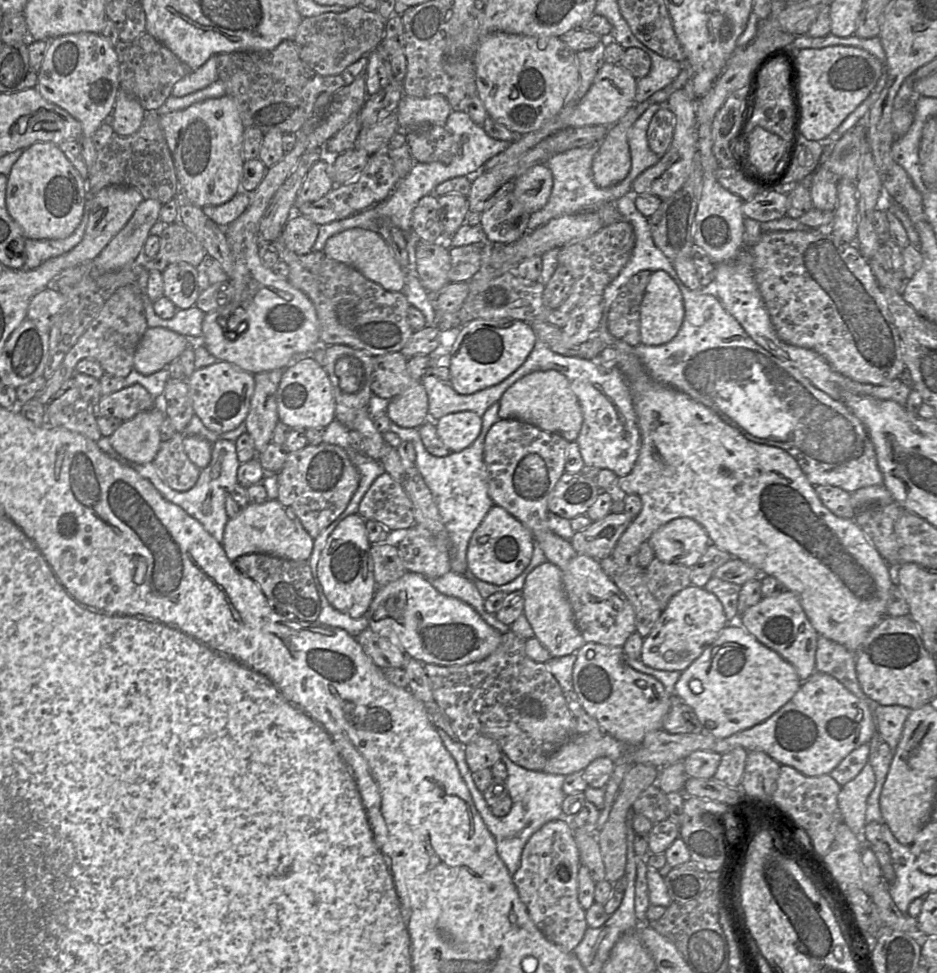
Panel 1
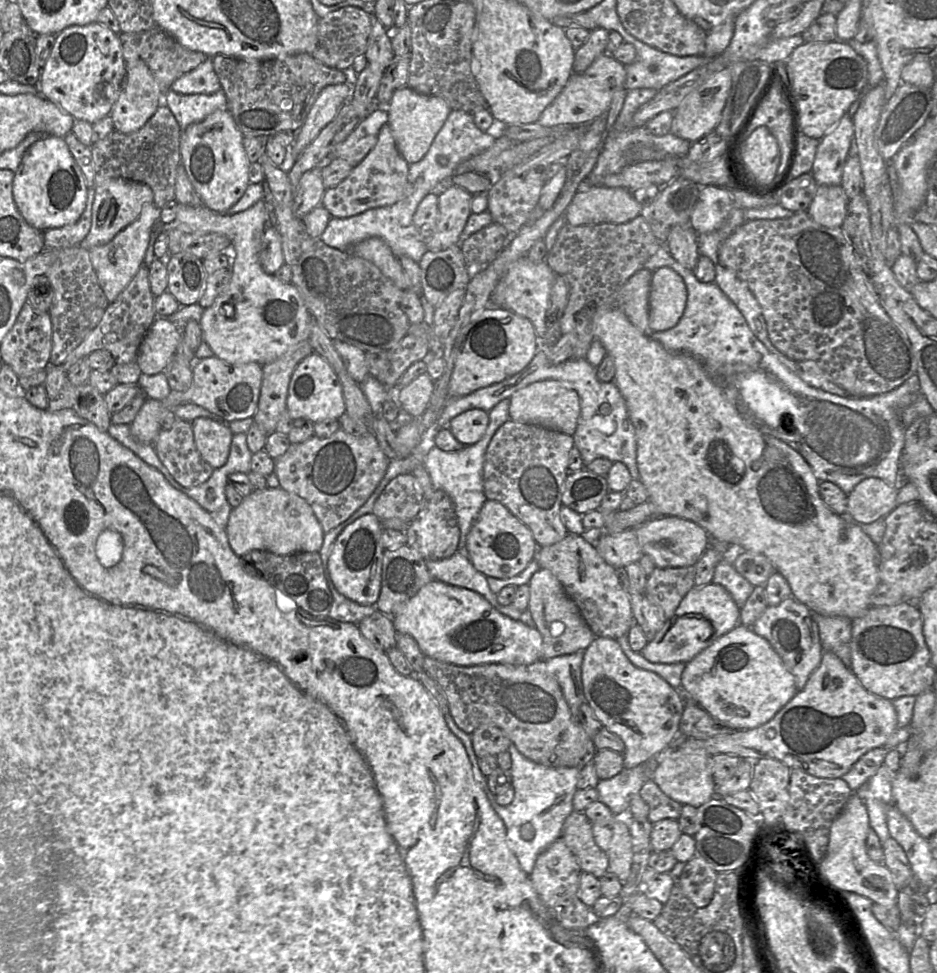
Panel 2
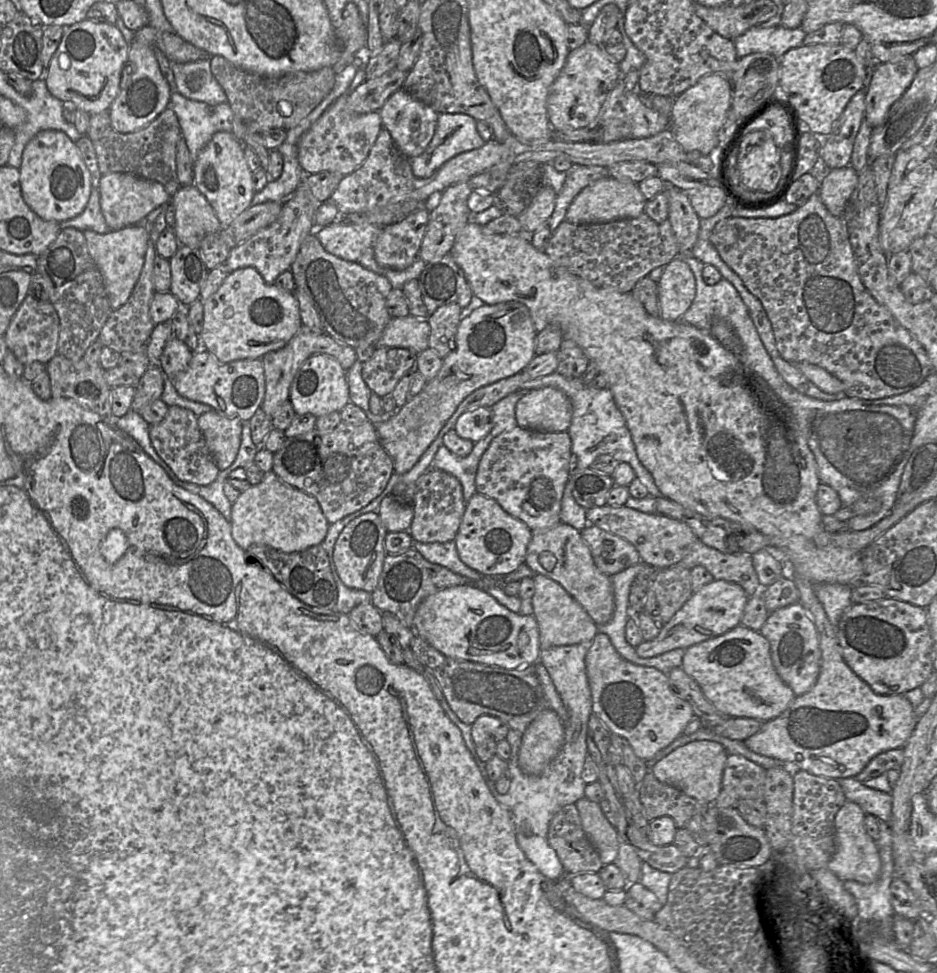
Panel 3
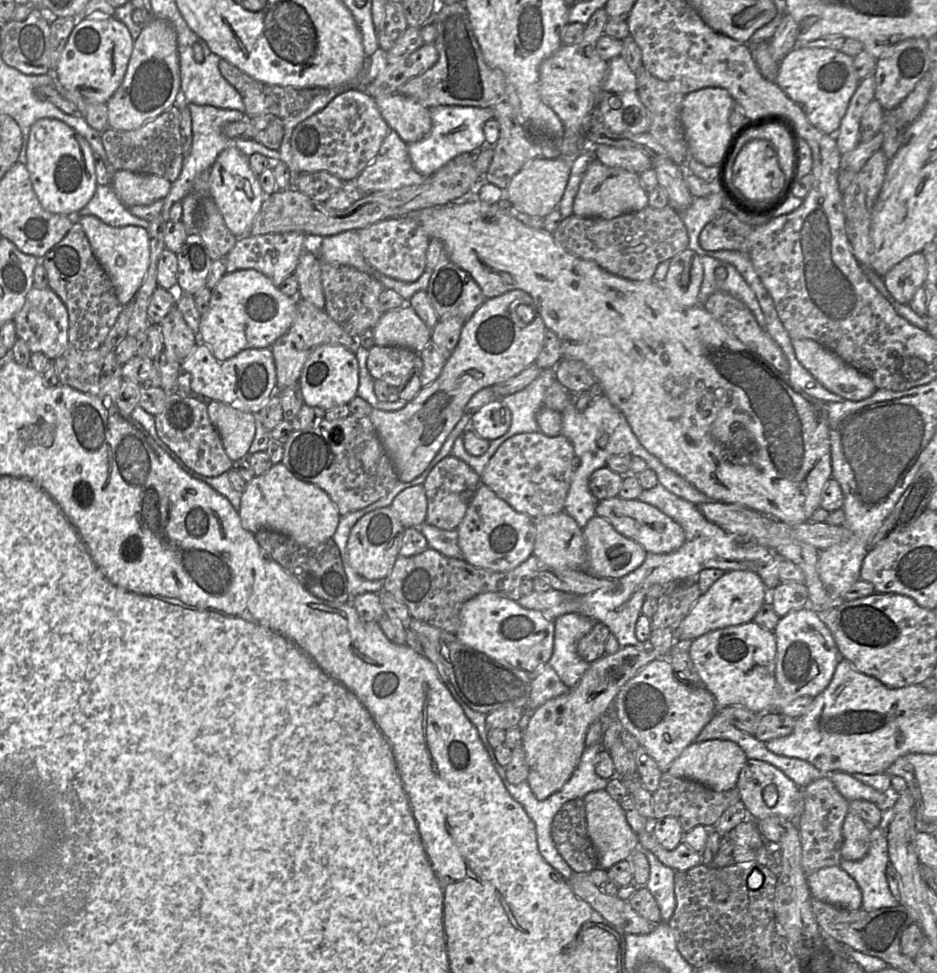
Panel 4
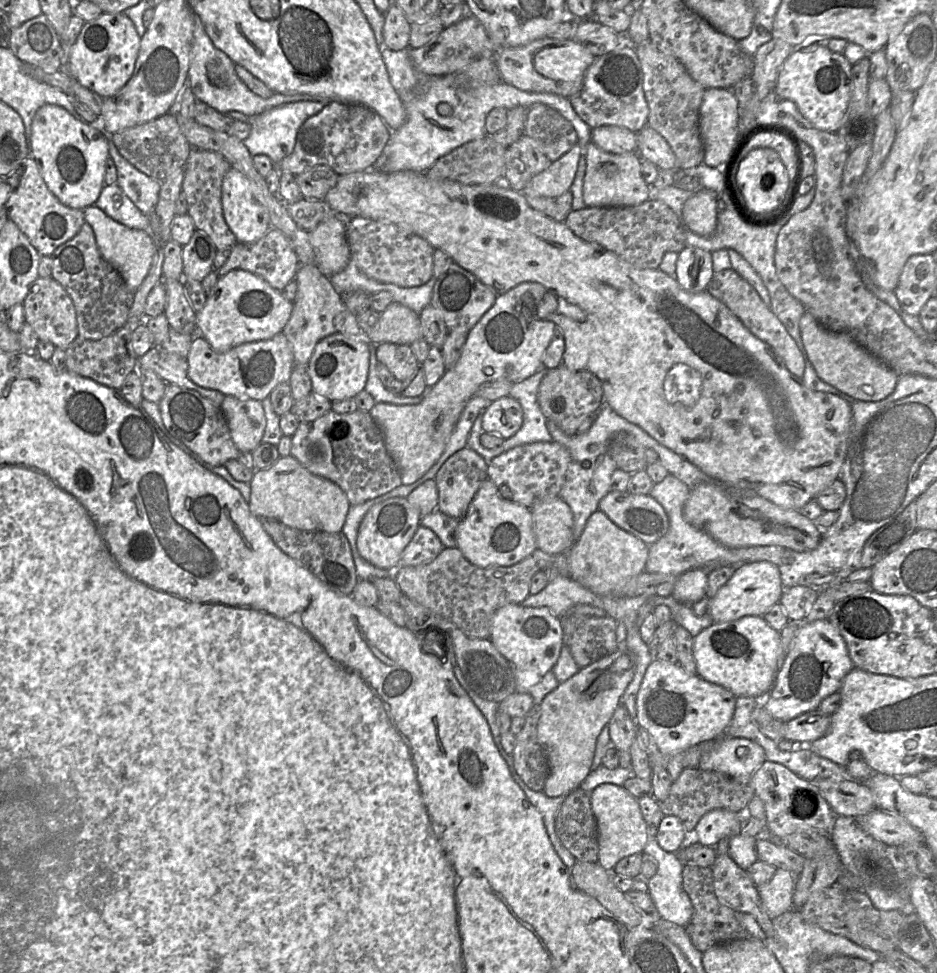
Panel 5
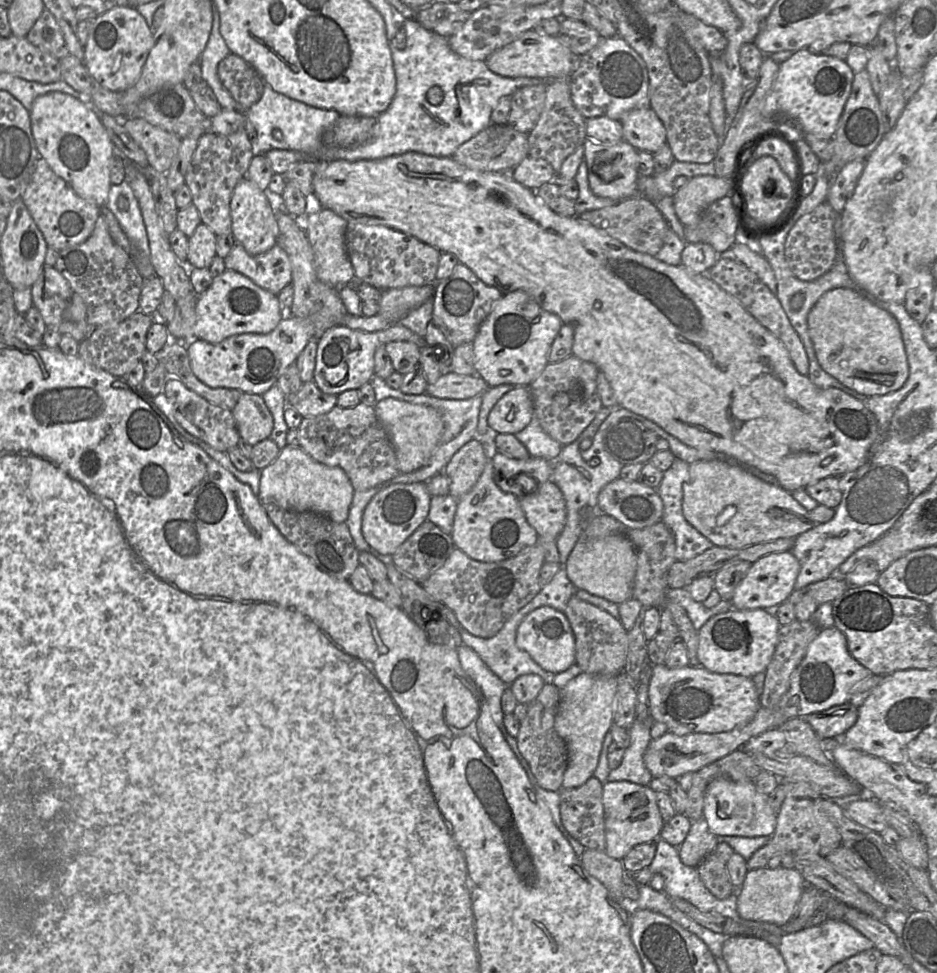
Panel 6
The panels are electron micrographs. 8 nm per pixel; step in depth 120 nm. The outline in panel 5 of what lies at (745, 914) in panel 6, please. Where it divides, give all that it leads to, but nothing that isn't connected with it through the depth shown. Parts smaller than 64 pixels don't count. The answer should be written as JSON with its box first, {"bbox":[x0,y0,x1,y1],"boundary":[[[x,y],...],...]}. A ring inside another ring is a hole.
{"bbox":[758,868,797,919],"boundary":[[[777,868],[774,876],[758,888],[762,906],[775,919],[793,908],[793,894],[797,877],[784,868]]]}

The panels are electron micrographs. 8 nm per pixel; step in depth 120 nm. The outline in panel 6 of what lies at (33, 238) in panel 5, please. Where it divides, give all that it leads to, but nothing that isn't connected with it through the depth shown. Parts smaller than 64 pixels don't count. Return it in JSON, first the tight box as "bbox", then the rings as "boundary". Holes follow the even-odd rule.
{"bbox":[20,158,101,251],"boundary":[[[43,158],[36,161],[30,181],[20,199],[43,234],[48,248],[57,251],[86,241],[100,215],[101,207],[79,197],[66,181],[52,171]]]}

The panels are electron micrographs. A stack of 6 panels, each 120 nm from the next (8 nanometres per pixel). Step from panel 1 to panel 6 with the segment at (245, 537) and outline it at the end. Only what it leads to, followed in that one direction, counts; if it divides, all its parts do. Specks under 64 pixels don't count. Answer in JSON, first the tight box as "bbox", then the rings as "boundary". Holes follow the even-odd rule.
{"bbox":[257,445,354,523],"boundary":[[[286,445],[271,464],[260,470],[257,497],[260,501],[273,500],[288,510],[314,512],[336,523],[344,523],[348,519],[354,492],[342,468],[319,463],[301,447]]]}

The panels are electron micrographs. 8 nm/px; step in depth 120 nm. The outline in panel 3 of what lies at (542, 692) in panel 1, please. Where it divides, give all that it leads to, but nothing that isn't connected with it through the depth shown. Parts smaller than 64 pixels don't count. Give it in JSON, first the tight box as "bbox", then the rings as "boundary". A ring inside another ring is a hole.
{"bbox":[411,636,549,733],"boundary":[[[420,636],[413,638],[411,648],[425,669],[439,683],[451,710],[465,724],[472,725],[478,717],[491,715],[500,718],[511,730],[524,733],[529,724],[549,708],[535,664],[506,669],[454,659],[436,650]]]}

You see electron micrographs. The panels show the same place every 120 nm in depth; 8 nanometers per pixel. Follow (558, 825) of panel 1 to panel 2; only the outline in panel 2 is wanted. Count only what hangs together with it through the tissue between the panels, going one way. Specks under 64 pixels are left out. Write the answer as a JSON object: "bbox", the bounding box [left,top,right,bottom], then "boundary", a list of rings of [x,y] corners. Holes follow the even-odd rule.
{"bbox":[529,838,597,931],"boundary":[[[558,838],[537,857],[533,871],[529,875],[532,885],[544,906],[565,929],[571,931],[584,931],[597,921],[592,909],[586,906],[579,897],[581,872],[575,855],[564,841]]]}

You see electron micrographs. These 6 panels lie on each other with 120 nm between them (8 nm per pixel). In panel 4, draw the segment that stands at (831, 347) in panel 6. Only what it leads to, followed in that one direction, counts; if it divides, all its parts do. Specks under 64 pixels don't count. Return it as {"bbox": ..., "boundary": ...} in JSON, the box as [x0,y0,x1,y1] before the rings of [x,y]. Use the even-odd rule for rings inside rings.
{"bbox":[794,339,877,401],"boundary":[[[794,339],[796,359],[828,391],[843,399],[860,401],[877,391],[873,380],[811,339]]]}

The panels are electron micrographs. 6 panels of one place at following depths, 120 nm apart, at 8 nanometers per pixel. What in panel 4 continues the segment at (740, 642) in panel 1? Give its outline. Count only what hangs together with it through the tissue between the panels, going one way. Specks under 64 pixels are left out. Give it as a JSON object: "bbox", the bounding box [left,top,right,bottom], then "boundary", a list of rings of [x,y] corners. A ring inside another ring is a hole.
{"bbox":[689,622,814,718],"boundary":[[[755,622],[707,633],[692,641],[689,656],[703,683],[719,707],[744,707],[755,713],[780,712],[792,718],[805,715],[814,697],[799,697],[780,711],[775,710],[777,692],[777,641],[774,631]]]}

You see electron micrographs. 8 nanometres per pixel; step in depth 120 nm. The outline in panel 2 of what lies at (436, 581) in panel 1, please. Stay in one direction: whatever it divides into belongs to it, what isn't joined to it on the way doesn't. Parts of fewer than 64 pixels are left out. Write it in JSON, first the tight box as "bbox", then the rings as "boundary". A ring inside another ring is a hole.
{"bbox":[424,551,521,620],"boundary":[[[456,551],[452,556],[441,560],[424,560],[429,573],[434,579],[449,585],[465,588],[474,591],[483,596],[499,613],[513,620],[519,620],[521,611],[511,605],[503,606],[497,602],[496,594],[494,594],[487,583],[487,577],[477,571],[471,564],[466,553]]]}

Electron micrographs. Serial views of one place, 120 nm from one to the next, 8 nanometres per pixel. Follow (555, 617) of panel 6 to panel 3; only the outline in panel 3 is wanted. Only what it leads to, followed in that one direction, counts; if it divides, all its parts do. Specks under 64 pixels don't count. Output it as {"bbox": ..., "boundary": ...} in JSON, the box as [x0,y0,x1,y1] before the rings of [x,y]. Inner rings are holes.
{"bbox":[412,584,540,669],"boundary":[[[473,584],[449,587],[425,598],[417,608],[412,629],[416,636],[454,659],[506,669],[539,662],[540,636],[534,616],[509,611]]]}

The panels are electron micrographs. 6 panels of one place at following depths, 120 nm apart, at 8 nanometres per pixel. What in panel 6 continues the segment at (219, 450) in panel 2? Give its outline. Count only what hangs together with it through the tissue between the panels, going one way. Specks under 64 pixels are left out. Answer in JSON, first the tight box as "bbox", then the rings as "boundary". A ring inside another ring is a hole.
{"bbox":[231,393,273,446],"boundary":[[[242,393],[231,412],[242,440],[254,446],[269,438],[273,416],[261,395]]]}

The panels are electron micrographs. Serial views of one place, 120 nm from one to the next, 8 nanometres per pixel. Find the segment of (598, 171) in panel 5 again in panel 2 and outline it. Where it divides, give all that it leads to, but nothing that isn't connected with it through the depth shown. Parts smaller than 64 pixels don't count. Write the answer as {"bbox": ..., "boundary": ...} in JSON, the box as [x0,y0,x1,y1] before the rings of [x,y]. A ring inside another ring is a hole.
{"bbox":[564,186,642,226],"boundary":[[[593,186],[586,191],[578,191],[573,196],[564,218],[567,224],[573,226],[626,223],[640,216],[642,208],[632,191],[626,188]]]}

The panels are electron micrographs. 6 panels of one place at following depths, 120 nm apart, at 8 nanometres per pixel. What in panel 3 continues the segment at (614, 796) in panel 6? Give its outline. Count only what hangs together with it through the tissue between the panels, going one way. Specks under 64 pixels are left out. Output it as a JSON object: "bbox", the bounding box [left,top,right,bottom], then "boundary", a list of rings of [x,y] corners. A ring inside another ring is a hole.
{"bbox":[575,797,621,865],"boundary":[[[583,797],[575,803],[583,829],[599,853],[603,865],[615,863],[621,839],[607,820],[599,803]]]}

